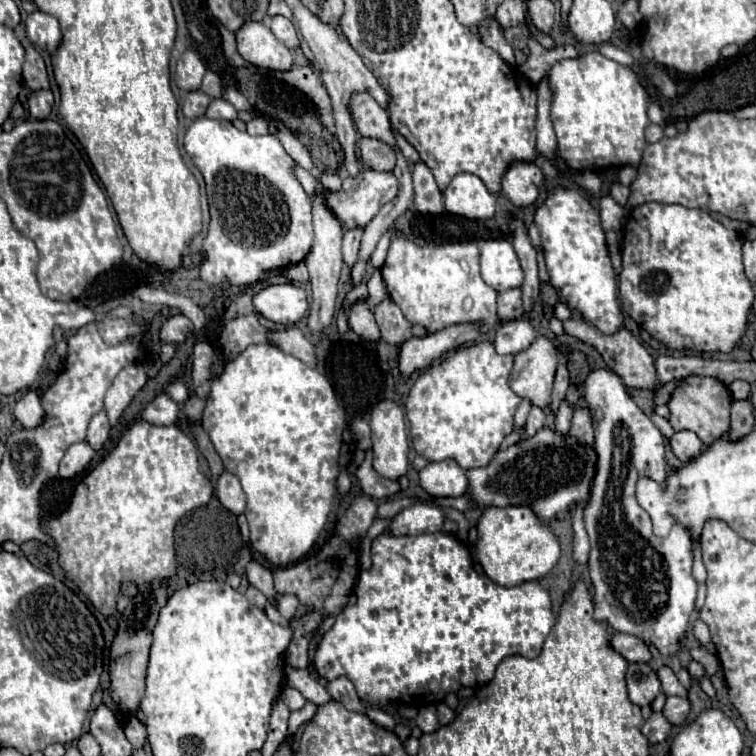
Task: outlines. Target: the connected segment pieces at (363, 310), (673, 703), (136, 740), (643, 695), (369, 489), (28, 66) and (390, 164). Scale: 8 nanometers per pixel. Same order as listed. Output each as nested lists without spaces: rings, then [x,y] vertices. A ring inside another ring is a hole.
[[[355,301],[351,311],[349,311],[349,327],[363,339],[369,339],[369,341],[377,341],[381,335],[379,335],[379,327],[375,323],[375,317],[373,317],[373,311],[369,309],[367,301]]]
[[[667,697],[665,703],[665,717],[669,719],[669,723],[673,725],[681,725],[685,721],[685,717],[689,715],[689,699],[687,697]]]
[[[131,717],[127,723],[125,723],[125,735],[129,739],[129,743],[133,745],[133,749],[141,749],[147,741],[147,731],[145,731],[145,725],[137,719],[137,717]]]
[[[631,663],[627,669],[627,689],[631,703],[643,707],[651,705],[651,701],[661,691],[661,683],[657,673],[645,663]]]
[[[367,455],[365,461],[357,467],[355,477],[357,477],[357,483],[363,489],[363,493],[377,499],[377,501],[383,501],[383,499],[387,499],[387,497],[391,497],[399,491],[399,485],[395,481],[389,481],[389,479],[381,477],[371,467],[371,455]]]
[[[35,47],[27,49],[25,53],[25,62],[22,67],[22,77],[25,85],[31,91],[41,91],[41,89],[49,89],[49,79],[47,79],[47,69],[45,69],[45,61],[40,53],[35,51]]]
[[[361,137],[359,149],[361,149],[361,159],[367,167],[375,171],[393,171],[397,157],[395,157],[393,147],[389,147],[387,143],[369,139],[369,137]]]

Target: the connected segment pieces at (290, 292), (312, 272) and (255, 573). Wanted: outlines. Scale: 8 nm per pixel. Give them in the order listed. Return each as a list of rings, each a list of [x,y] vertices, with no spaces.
[[[293,283],[269,285],[253,295],[253,307],[273,323],[295,325],[307,311],[307,295]]]
[[[315,193],[311,199],[313,207],[313,227],[315,227],[315,243],[305,257],[305,267],[311,277],[311,287],[313,287],[313,305],[311,305],[311,315],[309,315],[309,329],[313,331],[323,331],[335,317],[335,297],[337,297],[337,283],[343,271],[343,255],[341,255],[341,239],[343,239],[343,225],[341,221],[331,213],[327,207],[325,195]]]
[[[249,561],[247,567],[245,567],[245,573],[247,573],[249,583],[255,585],[255,587],[269,599],[269,603],[275,605],[275,603],[277,603],[277,593],[275,593],[275,587],[273,587],[271,569],[259,565],[257,561]]]

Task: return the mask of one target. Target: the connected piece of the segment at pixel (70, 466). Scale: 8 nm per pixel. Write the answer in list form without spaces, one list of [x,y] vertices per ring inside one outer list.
[[[85,441],[71,445],[59,463],[59,477],[71,479],[71,477],[79,475],[89,465],[89,461],[95,457],[95,453],[97,451],[91,449],[91,445]]]

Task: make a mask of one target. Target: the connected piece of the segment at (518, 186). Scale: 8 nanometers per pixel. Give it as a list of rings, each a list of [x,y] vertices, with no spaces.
[[[513,161],[501,179],[501,193],[515,205],[527,207],[535,203],[543,185],[541,169],[531,161]]]

